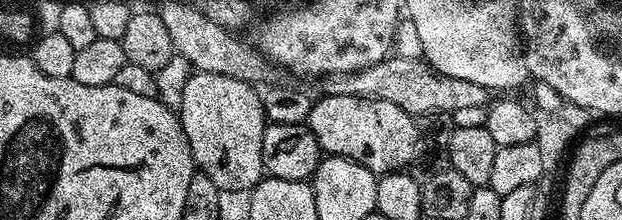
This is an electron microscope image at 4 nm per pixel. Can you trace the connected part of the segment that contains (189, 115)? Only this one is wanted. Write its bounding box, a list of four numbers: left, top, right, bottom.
[179,71,267,191]

